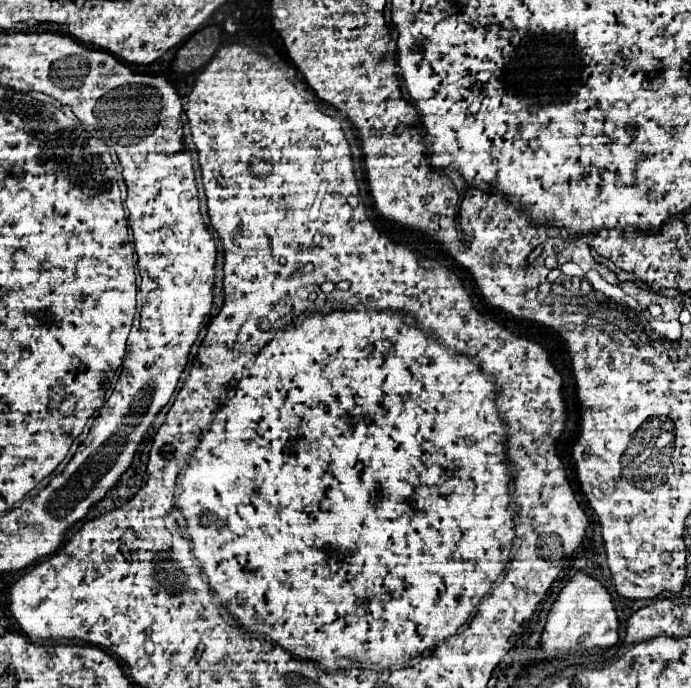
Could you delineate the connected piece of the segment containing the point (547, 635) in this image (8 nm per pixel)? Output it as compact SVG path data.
M578 571L560 591L554 607L548 613L548 623L542 633L542 651L536 659L552 659L572 655L576 651L602 651L618 641L618 615L610 591L592 575Z

